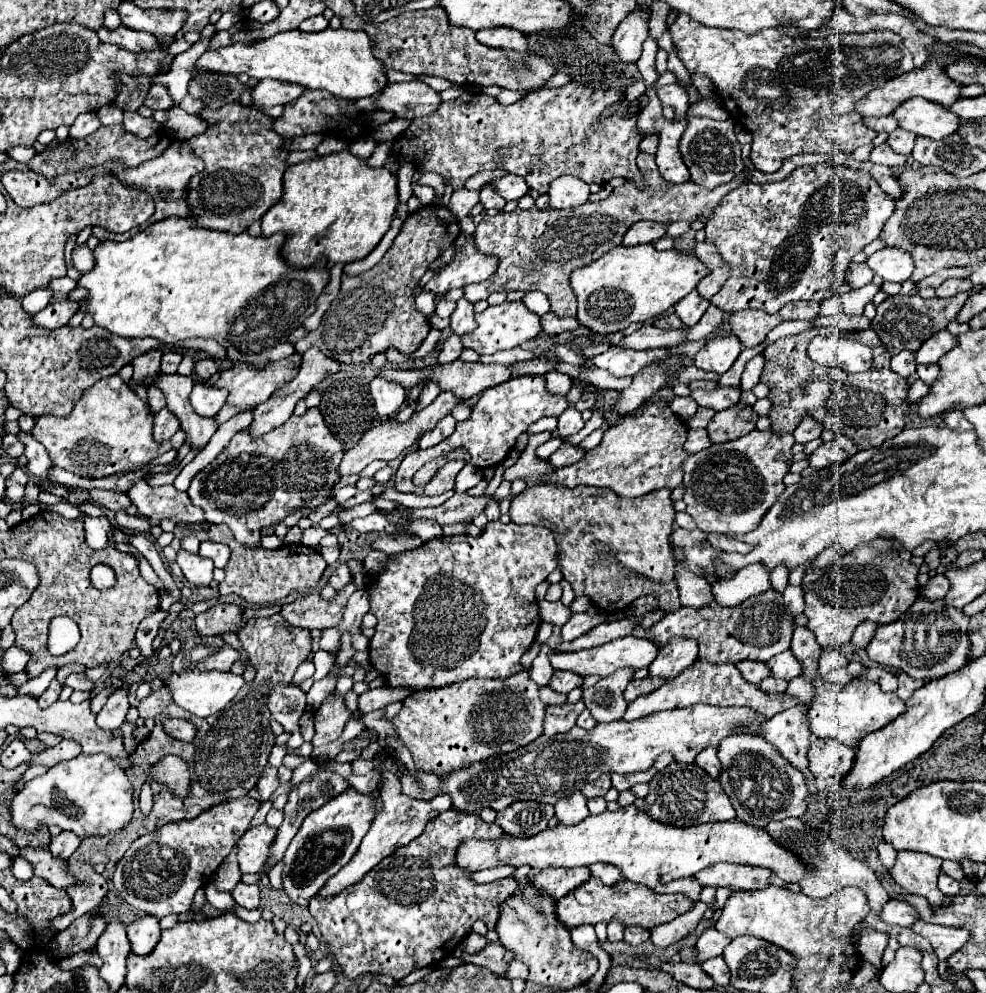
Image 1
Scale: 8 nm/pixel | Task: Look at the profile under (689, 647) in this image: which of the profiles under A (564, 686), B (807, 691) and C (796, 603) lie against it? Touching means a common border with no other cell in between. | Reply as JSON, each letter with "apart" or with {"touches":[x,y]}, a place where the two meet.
{"A":"apart","B":"apart","C":"apart"}

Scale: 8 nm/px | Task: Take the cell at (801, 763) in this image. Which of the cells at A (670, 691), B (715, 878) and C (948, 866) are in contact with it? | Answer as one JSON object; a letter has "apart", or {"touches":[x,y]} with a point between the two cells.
{"A":{"touches":[781,711]},"B":"apart","C":"apart"}

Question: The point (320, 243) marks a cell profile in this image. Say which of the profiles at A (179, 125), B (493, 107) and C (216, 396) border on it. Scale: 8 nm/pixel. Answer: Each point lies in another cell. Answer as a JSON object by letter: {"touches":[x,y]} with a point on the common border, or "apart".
{"A":"apart","B":{"touches":[389,170]},"C":"apart"}

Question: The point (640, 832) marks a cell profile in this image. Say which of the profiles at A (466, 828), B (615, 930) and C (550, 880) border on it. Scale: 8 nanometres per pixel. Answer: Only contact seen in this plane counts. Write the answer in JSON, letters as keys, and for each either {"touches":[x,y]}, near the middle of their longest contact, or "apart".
{"A":{"touches":[465,841]},"B":"apart","C":{"touches":[563,867]}}

